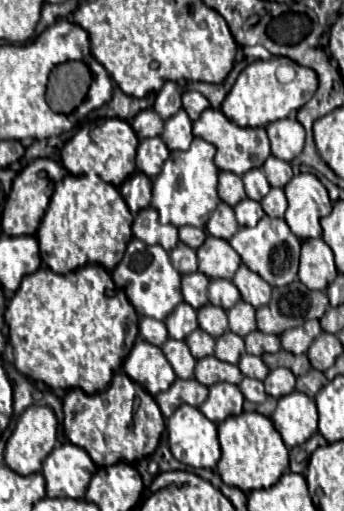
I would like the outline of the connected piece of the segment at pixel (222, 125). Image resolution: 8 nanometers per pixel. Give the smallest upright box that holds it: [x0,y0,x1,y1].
[194,109,270,175]

